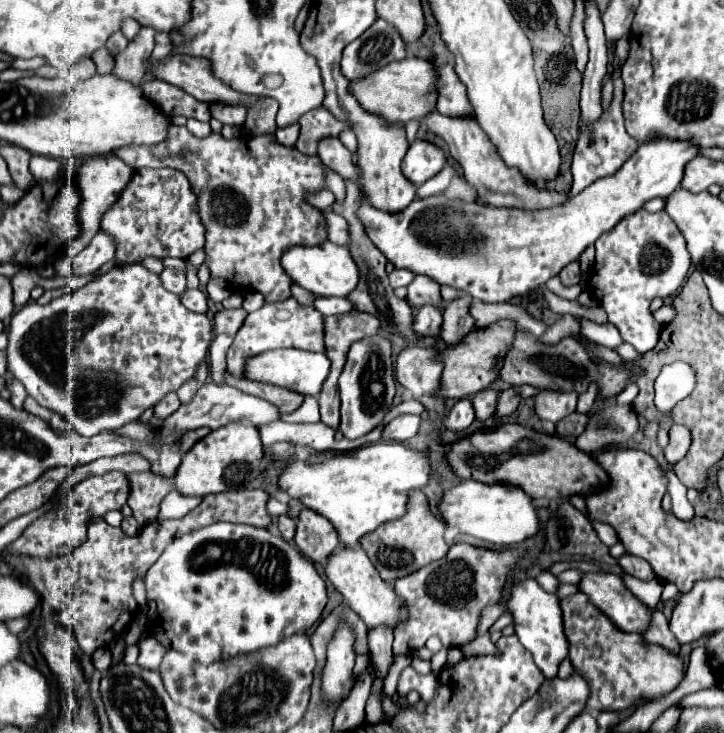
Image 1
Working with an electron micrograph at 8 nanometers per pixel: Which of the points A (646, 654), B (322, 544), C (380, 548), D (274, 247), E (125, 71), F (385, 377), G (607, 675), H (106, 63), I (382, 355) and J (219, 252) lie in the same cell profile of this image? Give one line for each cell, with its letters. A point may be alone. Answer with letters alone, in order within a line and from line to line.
A G
B
C
D J
E
F I
H

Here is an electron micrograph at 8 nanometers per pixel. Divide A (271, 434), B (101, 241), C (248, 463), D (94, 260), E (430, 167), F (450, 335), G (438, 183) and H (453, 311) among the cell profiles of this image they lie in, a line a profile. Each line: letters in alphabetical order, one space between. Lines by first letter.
A
B D
C
E
F H
G

